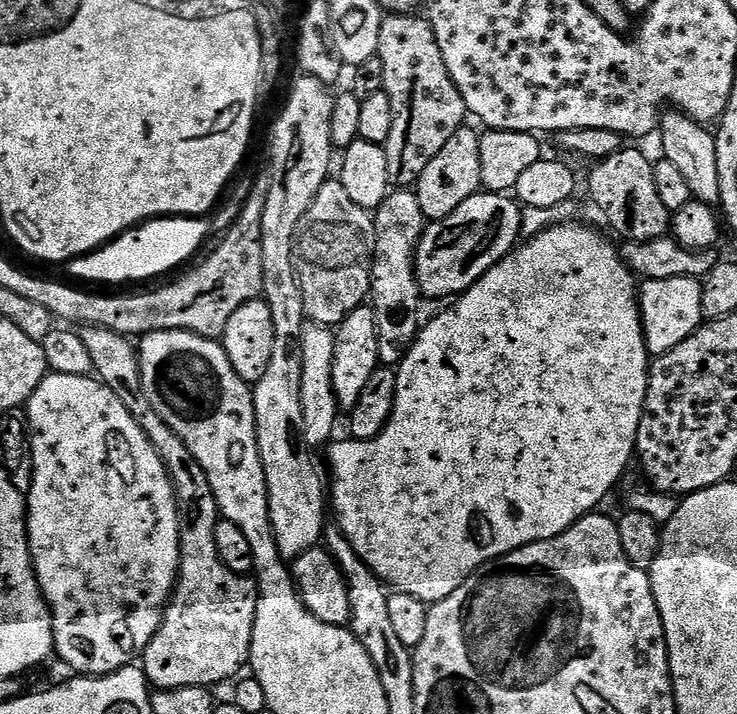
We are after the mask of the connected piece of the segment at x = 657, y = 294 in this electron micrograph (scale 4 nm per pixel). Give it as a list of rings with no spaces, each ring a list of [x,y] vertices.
[[[695,276],[644,280],[638,288],[638,299],[640,321],[644,327],[644,344],[652,358],[664,356],[674,350],[674,346],[686,342],[686,338],[697,332],[704,320],[702,283]]]

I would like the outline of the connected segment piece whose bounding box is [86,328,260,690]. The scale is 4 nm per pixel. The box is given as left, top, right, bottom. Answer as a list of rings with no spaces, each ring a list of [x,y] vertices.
[[[88,328],[86,339],[95,375],[106,387],[114,390],[114,394],[118,394],[122,406],[130,410],[146,438],[150,438],[172,479],[176,504],[180,508],[180,575],[176,590],[164,610],[160,629],[142,657],[144,674],[149,685],[156,690],[182,686],[212,688],[230,679],[243,664],[245,667],[249,663],[254,620],[260,601],[256,581],[251,575],[230,570],[222,558],[218,558],[214,530],[222,517],[214,490],[210,490],[210,478],[206,478],[206,470],[198,466],[198,458],[190,454],[186,442],[170,430],[162,414],[158,414],[150,398],[146,398],[137,345],[129,337],[105,328]]]

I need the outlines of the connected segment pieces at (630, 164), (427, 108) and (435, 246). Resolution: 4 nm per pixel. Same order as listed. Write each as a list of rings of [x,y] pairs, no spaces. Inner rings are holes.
[[[624,146],[610,154],[610,158],[595,161],[591,168],[588,192],[618,235],[625,236],[625,241],[637,244],[669,235],[670,213],[666,206],[662,206],[658,186],[654,186],[654,164],[651,159],[648,161],[636,148]]]
[[[385,15],[378,34],[378,57],[385,71],[383,91],[390,98],[390,110],[394,110],[390,138],[382,145],[386,154],[388,183],[397,189],[408,190],[419,182],[422,170],[434,162],[434,154],[438,154],[438,150],[442,150],[442,146],[454,138],[459,128],[465,127],[466,109],[462,94],[458,94],[458,86],[454,86],[450,78],[450,70],[446,70],[446,62],[442,62],[442,50],[438,50],[438,38],[434,38],[432,23],[423,15]]]
[[[481,190],[466,198],[454,214],[431,221],[416,247],[416,277],[421,293],[455,298],[490,270],[521,239],[521,205],[511,195]]]

